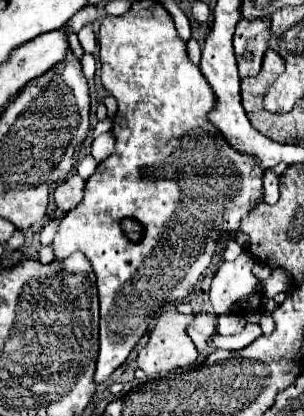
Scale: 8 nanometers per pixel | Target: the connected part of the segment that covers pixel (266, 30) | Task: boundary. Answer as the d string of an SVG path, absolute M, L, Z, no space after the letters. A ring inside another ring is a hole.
M271 16L239 20L233 36L233 48L241 78L257 76L257 72L261 70L263 54L269 48L269 36L271 36Z

